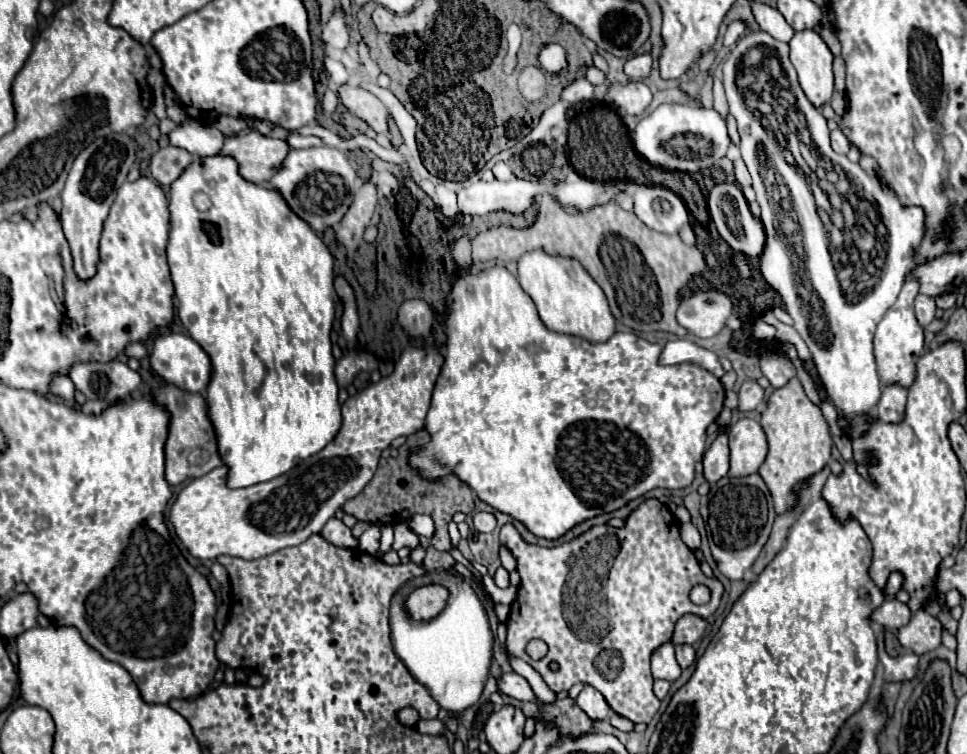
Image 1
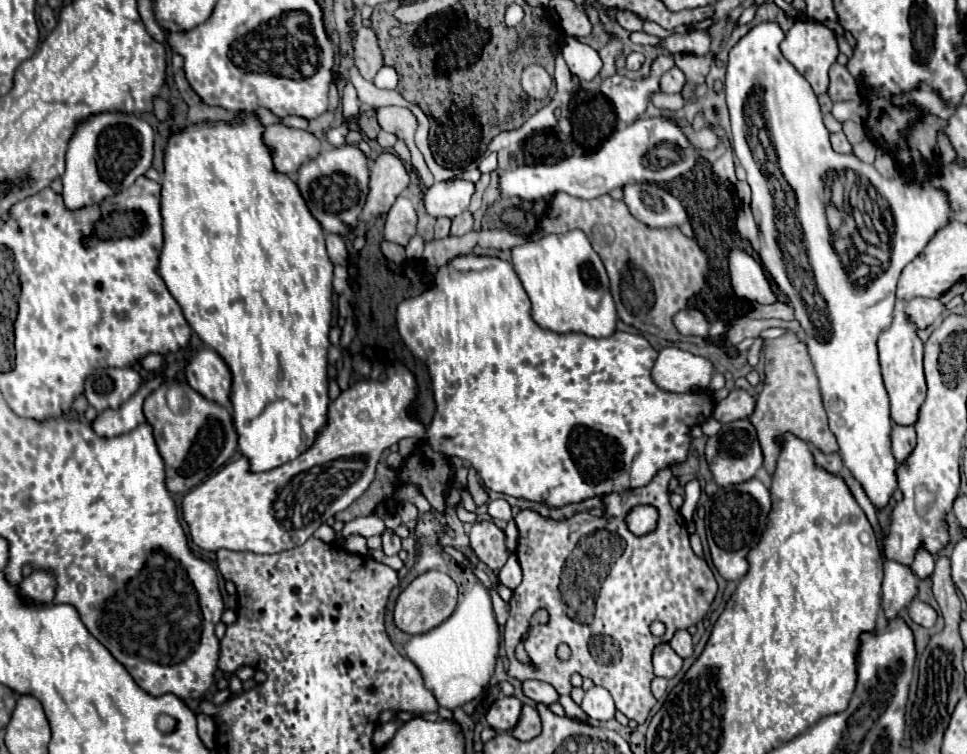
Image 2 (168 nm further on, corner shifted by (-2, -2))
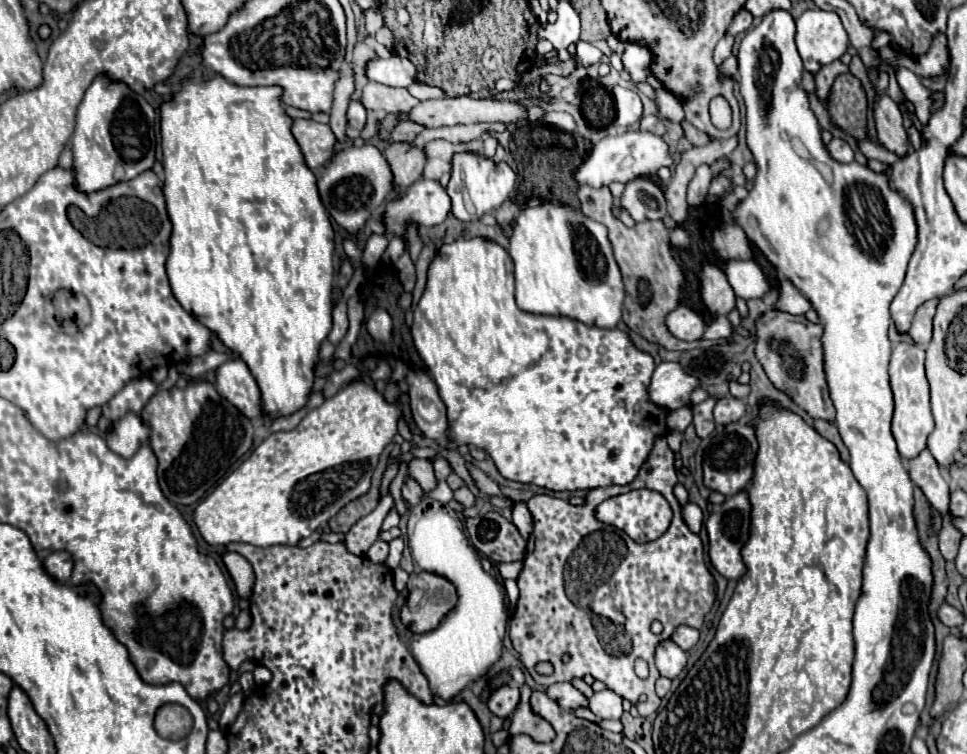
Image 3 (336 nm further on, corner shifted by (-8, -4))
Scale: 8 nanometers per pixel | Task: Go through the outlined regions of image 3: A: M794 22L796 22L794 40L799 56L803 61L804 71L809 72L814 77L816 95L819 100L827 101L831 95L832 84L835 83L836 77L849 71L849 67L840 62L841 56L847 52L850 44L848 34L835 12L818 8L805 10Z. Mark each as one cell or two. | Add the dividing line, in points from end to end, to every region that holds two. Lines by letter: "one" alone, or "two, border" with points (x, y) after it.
A: two, border (839, 60), (826, 63), (814, 76)

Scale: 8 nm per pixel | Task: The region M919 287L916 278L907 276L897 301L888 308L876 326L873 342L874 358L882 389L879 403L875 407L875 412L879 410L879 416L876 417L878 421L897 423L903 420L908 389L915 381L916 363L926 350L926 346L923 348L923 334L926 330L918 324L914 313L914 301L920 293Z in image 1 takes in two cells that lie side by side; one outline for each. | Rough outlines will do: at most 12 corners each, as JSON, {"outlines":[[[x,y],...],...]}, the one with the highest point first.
{"outlines":[[[907,276],[877,323],[873,347],[881,385],[915,381],[926,350]],[[881,385],[876,420],[897,423],[905,416],[908,388]]]}

